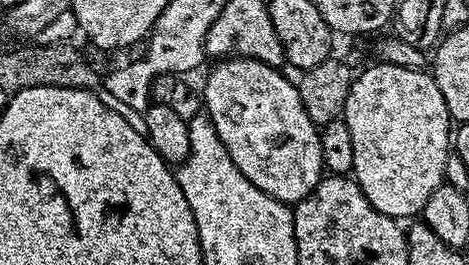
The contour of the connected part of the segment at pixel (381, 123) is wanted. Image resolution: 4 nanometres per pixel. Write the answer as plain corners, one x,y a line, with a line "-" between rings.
374,62
371,68
364,69
359,76
357,73
351,79
348,102
341,119
345,120
352,133
352,179
360,186
364,198
368,198
380,214
395,218
417,217
428,198
432,198
432,190
443,184
446,159
452,154
450,111
433,75
426,70

